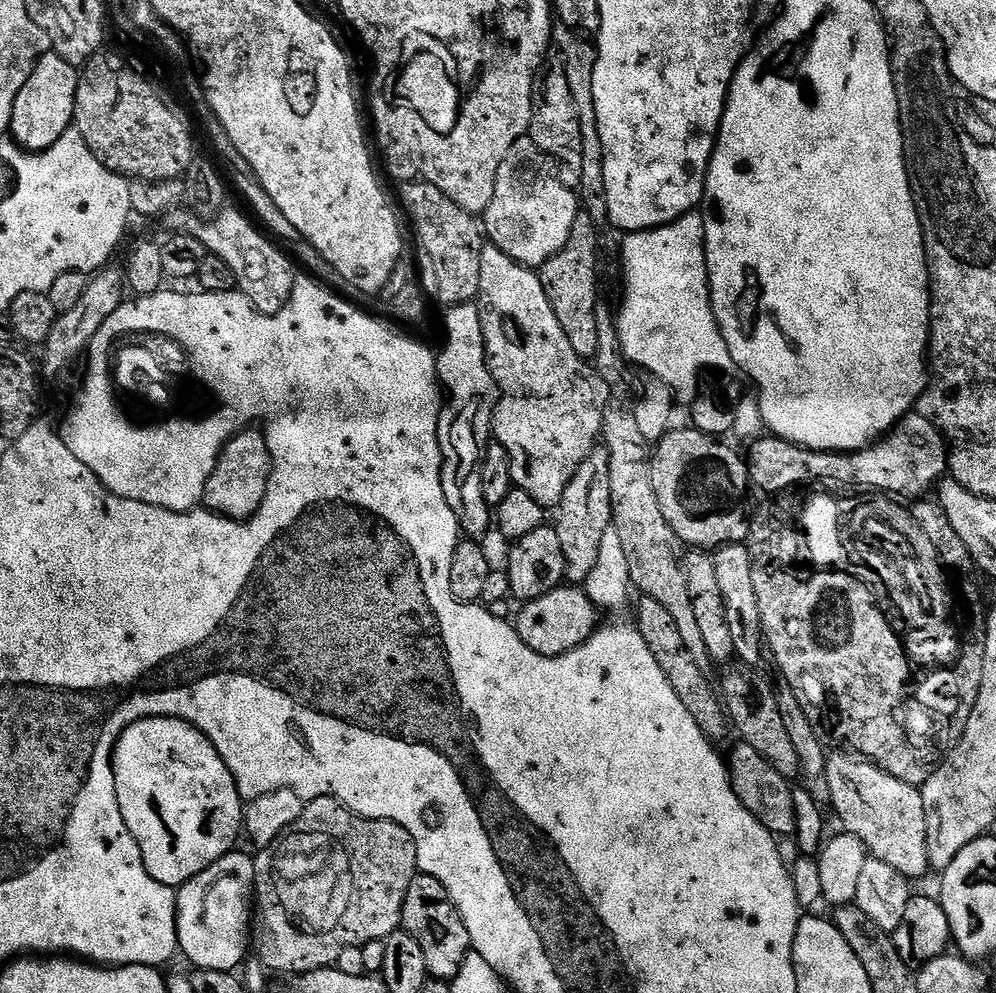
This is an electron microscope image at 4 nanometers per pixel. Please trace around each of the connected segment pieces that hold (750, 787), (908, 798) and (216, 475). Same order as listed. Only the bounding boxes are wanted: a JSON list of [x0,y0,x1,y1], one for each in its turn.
[[726,742,796,837],[825,754,930,882],[203,430,272,522]]

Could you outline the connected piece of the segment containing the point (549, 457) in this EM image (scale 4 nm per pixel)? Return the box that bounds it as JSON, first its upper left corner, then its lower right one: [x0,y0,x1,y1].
[478,246,609,509]

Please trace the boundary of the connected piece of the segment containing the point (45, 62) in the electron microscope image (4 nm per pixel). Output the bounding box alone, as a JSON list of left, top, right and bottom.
[10,54,77,154]

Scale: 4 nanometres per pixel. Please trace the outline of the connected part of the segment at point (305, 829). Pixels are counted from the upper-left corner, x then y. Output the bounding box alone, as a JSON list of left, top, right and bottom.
[254,796,418,974]

